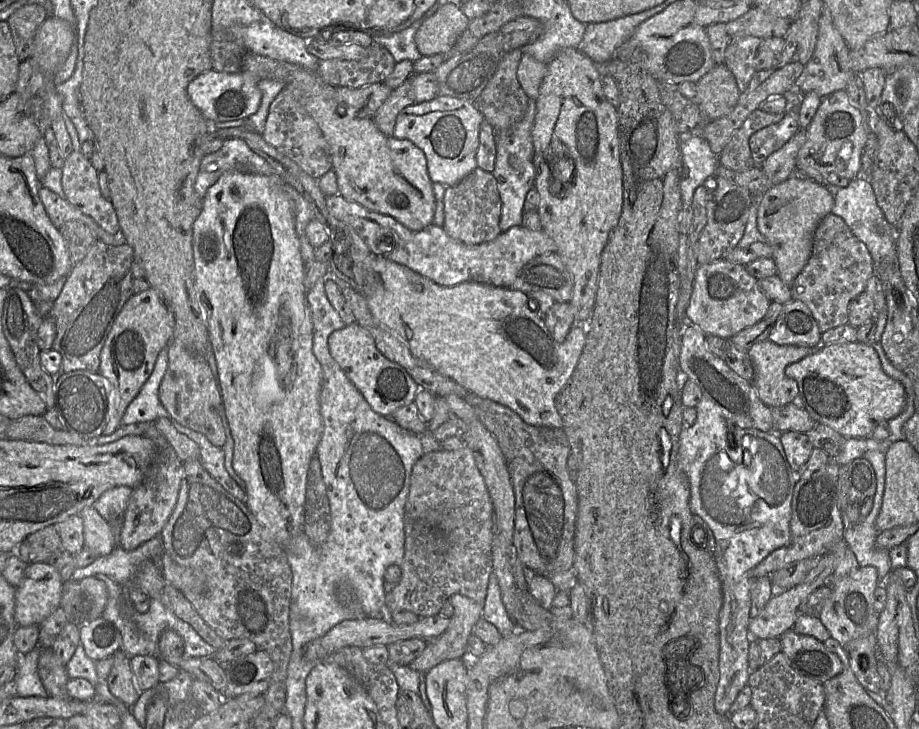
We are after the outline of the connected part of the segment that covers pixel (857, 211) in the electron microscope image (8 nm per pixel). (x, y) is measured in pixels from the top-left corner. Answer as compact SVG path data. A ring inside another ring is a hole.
M859 176L850 180L848 186L839 188L834 196L831 214L840 216L851 232L867 246L874 263L875 275L876 273L879 274L879 265L881 263L898 264L895 235L889 234L894 228L886 222L868 178Z

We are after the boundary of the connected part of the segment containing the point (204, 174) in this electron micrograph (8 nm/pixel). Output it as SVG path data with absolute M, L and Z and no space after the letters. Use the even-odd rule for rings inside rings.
M226 139L217 152L205 155L195 181L195 192L203 198L207 190L226 172L275 174L271 166L253 152L245 140Z

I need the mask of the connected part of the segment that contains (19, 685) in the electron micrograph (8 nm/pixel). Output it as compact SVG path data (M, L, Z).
M37 646L25 655L18 655L17 674L13 681L14 697L47 698L38 674L39 653L40 648Z

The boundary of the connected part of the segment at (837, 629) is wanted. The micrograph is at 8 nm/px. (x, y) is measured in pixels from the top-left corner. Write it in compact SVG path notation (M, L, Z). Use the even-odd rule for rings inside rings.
M873 566L859 567L843 578L833 578L833 587L818 616L832 638L842 646L850 641L876 632L878 615L873 607L874 592L878 587L878 571Z

